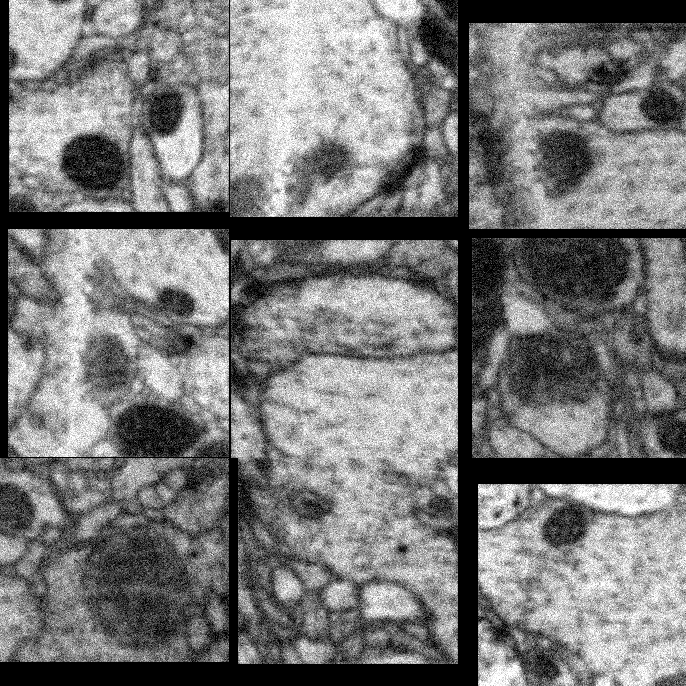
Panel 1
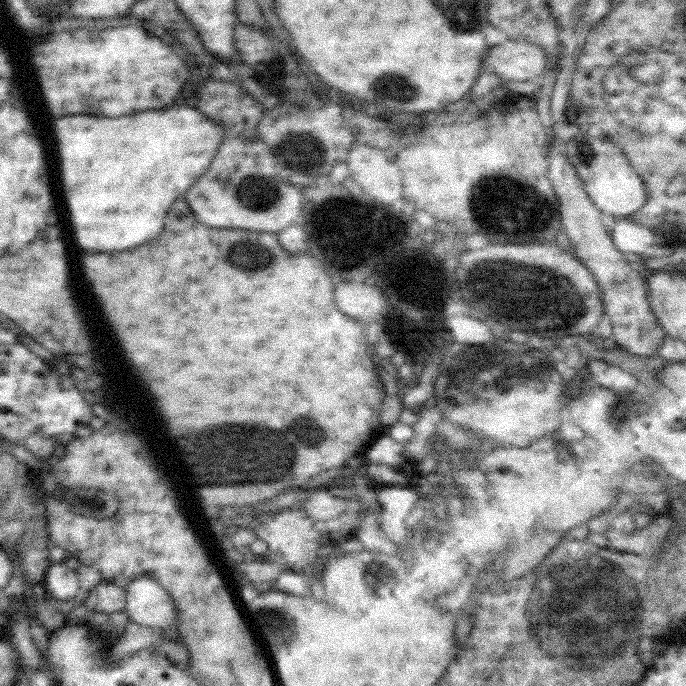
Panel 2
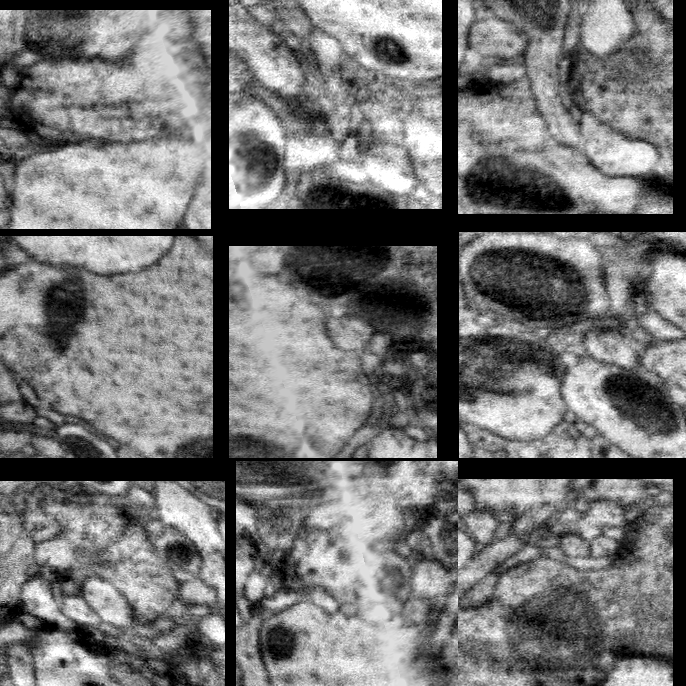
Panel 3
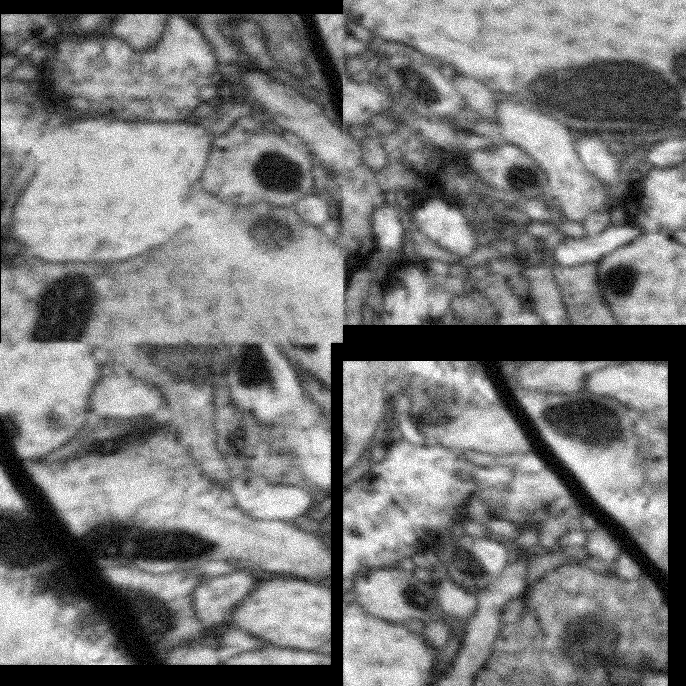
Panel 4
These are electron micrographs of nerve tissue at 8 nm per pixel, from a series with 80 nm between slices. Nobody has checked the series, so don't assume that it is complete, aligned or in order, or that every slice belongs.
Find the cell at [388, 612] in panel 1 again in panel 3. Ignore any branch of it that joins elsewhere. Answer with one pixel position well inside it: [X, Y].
[106, 602]

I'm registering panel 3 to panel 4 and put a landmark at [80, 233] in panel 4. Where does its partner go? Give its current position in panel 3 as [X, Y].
[65, 248]

